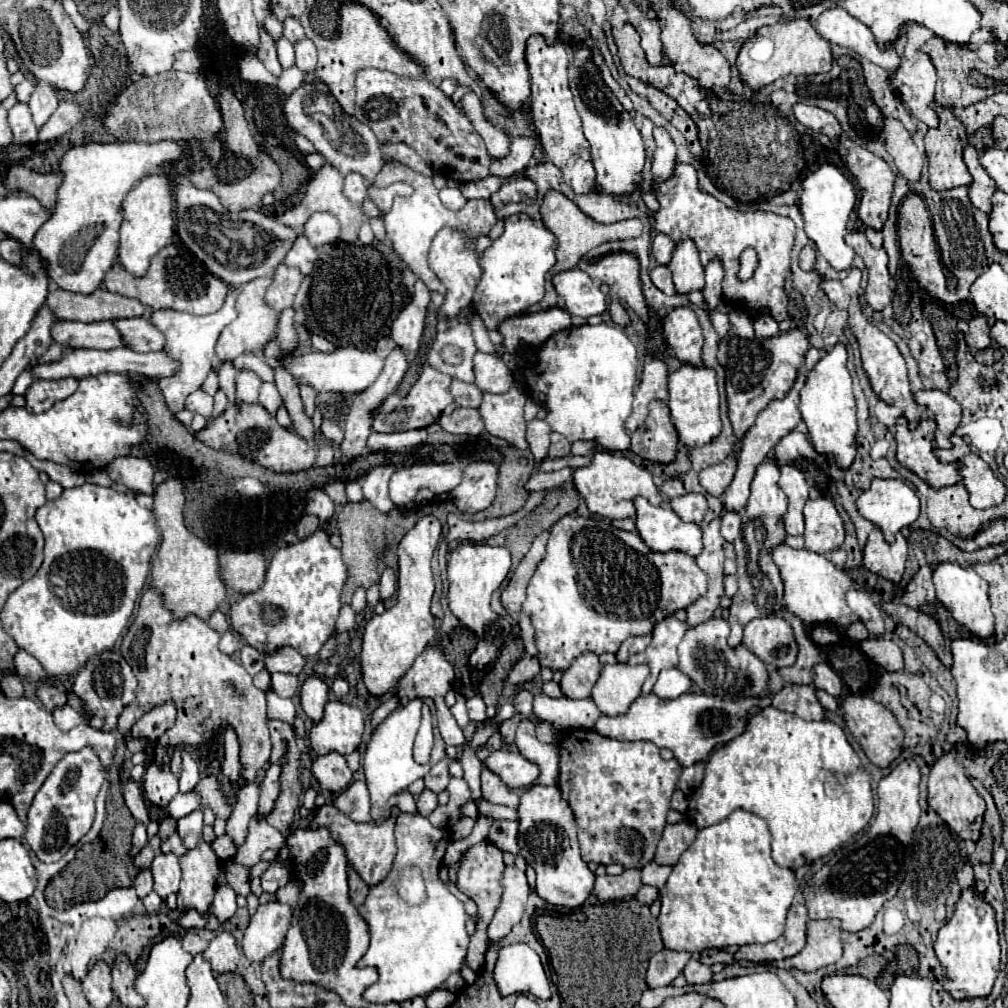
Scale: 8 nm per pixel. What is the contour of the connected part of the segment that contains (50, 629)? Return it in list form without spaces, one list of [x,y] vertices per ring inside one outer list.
[[[85,483],[65,489],[59,499],[37,509],[35,519],[45,535],[45,561],[37,575],[9,595],[1,621],[15,643],[41,661],[47,673],[61,677],[75,673],[91,655],[109,651],[129,623],[135,601],[149,575],[149,561],[159,543],[153,511],[141,507],[133,491],[117,493],[111,487]]]

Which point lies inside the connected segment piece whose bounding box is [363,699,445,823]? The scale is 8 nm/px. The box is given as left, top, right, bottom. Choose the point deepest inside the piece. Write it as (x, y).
(389, 767)

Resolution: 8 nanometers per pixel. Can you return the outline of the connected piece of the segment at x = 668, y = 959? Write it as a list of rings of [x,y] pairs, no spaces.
[[[663,949],[655,953],[649,959],[649,969],[647,969],[647,985],[649,987],[663,987],[671,985],[677,973],[683,973],[687,961],[691,959],[691,953],[687,951],[671,951]]]

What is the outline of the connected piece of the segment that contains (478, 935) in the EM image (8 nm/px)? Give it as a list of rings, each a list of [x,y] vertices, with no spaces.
[[[489,839],[473,845],[471,849],[467,849],[461,857],[459,863],[459,873],[457,873],[457,887],[461,893],[465,893],[467,897],[471,897],[477,903],[477,931],[471,937],[465,963],[469,969],[479,971],[485,959],[485,943],[487,943],[487,923],[491,923],[497,907],[499,907],[499,899],[503,895],[503,871],[505,871],[505,863],[503,863],[503,851],[499,851],[499,847],[495,847]]]

